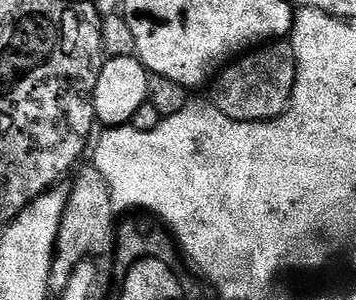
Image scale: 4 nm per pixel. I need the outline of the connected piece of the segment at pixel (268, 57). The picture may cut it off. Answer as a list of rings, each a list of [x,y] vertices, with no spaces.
[[[268,43],[230,62],[210,86],[210,104],[234,121],[276,121],[291,105],[297,67],[295,52],[289,43]]]

